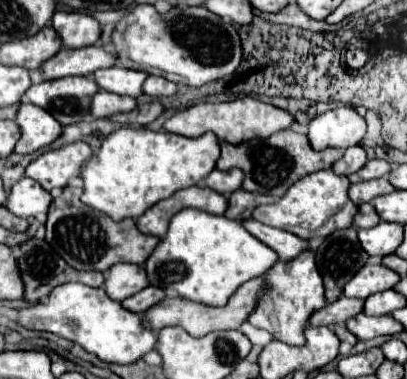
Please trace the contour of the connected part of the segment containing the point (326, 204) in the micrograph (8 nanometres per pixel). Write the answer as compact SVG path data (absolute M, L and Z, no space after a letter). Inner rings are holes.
M322 169L298 179L278 201L270 205L258 205L252 211L252 217L262 221L264 225L290 231L308 241L316 237L326 237L336 229L352 225L352 217L358 207L350 201L348 187L350 181L346 177L336 175L332 169ZM328 223L332 223L332 229L328 229Z

